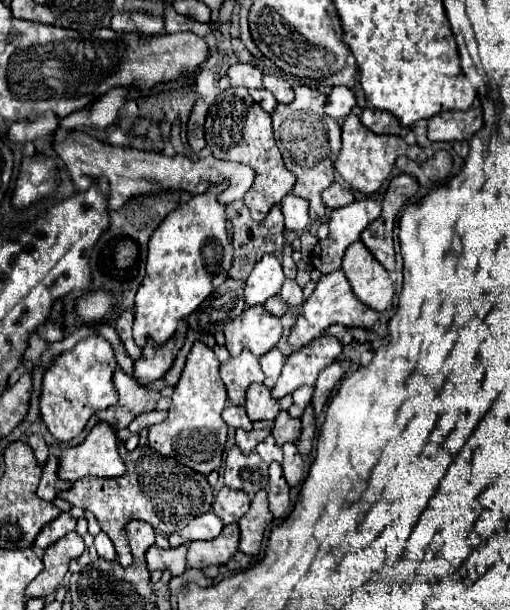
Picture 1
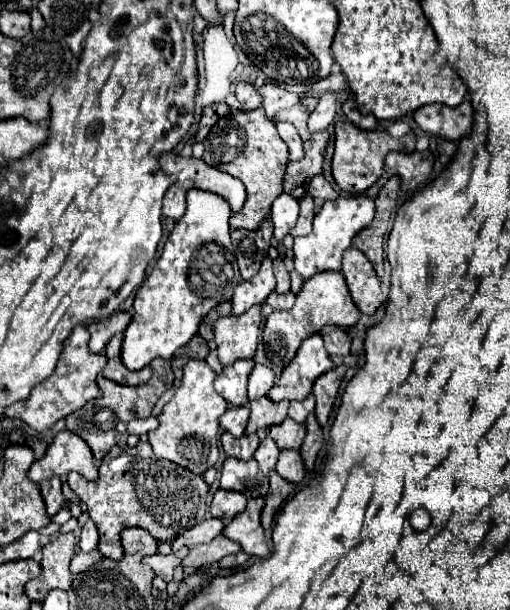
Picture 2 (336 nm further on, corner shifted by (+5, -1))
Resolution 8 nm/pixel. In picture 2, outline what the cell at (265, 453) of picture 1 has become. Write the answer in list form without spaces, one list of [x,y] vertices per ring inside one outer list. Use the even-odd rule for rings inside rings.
[[[265,437],[259,445],[259,449],[255,451],[255,461],[259,463],[259,467],[265,475],[269,475],[269,471],[275,469],[277,455],[279,455],[279,447],[275,445],[275,441],[271,441],[271,437]]]

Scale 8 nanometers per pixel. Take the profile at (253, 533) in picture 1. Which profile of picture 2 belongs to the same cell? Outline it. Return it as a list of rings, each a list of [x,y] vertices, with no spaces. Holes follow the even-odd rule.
[[[249,499],[247,509],[243,513],[239,513],[225,529],[223,535],[229,537],[231,541],[237,541],[241,545],[241,549],[249,555],[255,557],[267,557],[271,551],[267,547],[265,541],[265,531],[259,523],[259,515],[263,509],[263,499]]]

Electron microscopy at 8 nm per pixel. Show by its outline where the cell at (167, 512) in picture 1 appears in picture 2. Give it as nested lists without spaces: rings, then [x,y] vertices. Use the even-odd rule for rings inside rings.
[[[115,445],[101,461],[99,477],[95,481],[85,481],[85,477],[71,473],[69,487],[87,505],[87,511],[99,529],[99,551],[117,561],[123,557],[119,533],[127,527],[147,529],[157,541],[167,541],[207,517],[209,485],[201,475],[159,459],[153,453],[135,449],[123,451],[119,445]]]

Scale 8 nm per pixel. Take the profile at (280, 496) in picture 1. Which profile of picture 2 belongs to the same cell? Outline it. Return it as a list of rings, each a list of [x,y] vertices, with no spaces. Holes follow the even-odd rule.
[[[271,471],[269,473],[269,495],[267,495],[267,501],[265,501],[265,507],[263,507],[263,513],[261,513],[261,525],[265,529],[271,527],[277,511],[283,507],[283,503],[289,499],[291,491],[293,491],[293,483],[285,481],[277,471]]]

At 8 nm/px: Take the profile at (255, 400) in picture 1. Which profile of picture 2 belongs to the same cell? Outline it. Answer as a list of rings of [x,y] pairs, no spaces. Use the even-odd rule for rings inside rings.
[[[267,397],[253,401],[251,403],[251,417],[249,417],[245,433],[255,433],[259,427],[279,425],[287,417],[287,405],[289,405],[289,401],[273,403]]]

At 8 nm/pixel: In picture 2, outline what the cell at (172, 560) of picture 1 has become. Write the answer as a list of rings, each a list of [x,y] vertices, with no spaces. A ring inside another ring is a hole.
[[[155,553],[151,557],[145,557],[143,563],[147,563],[165,583],[169,583],[173,579],[173,571],[177,565],[181,565],[185,553],[171,553],[171,555],[161,555],[161,553]]]

